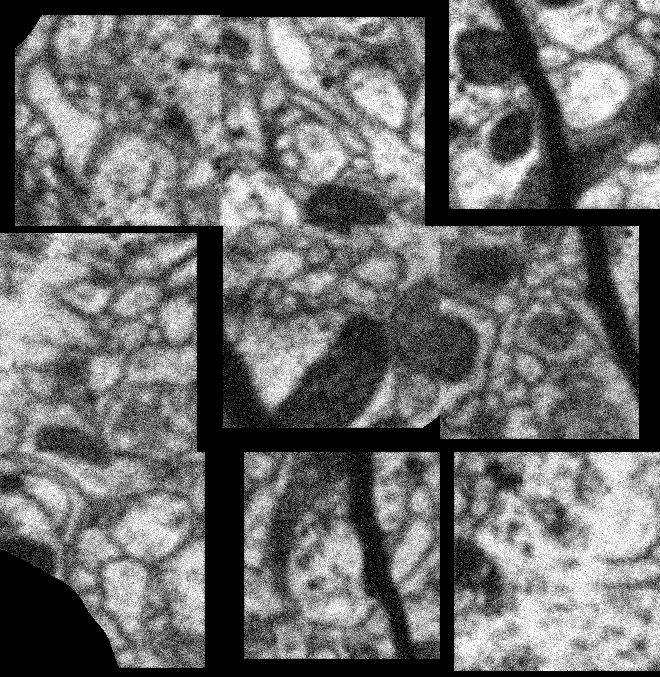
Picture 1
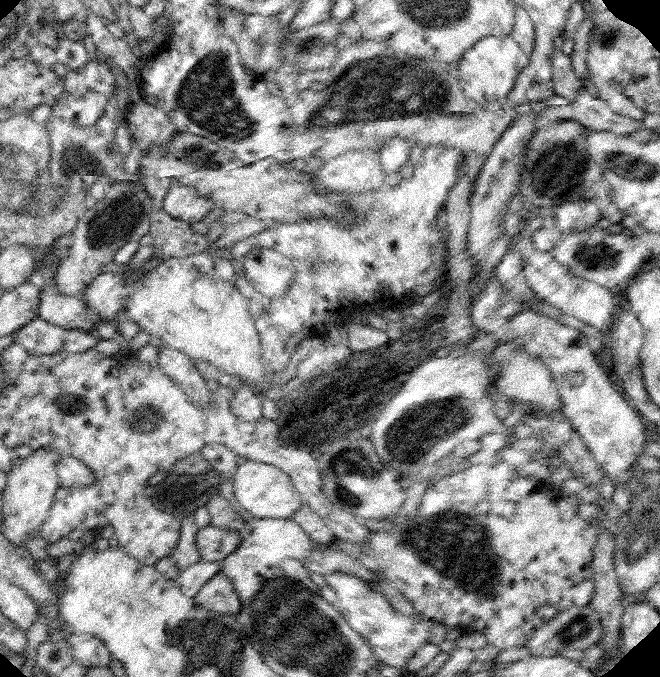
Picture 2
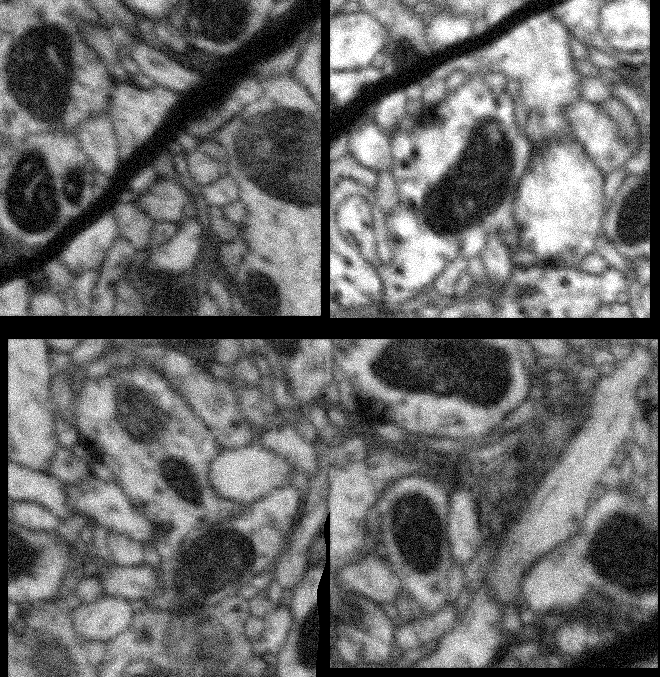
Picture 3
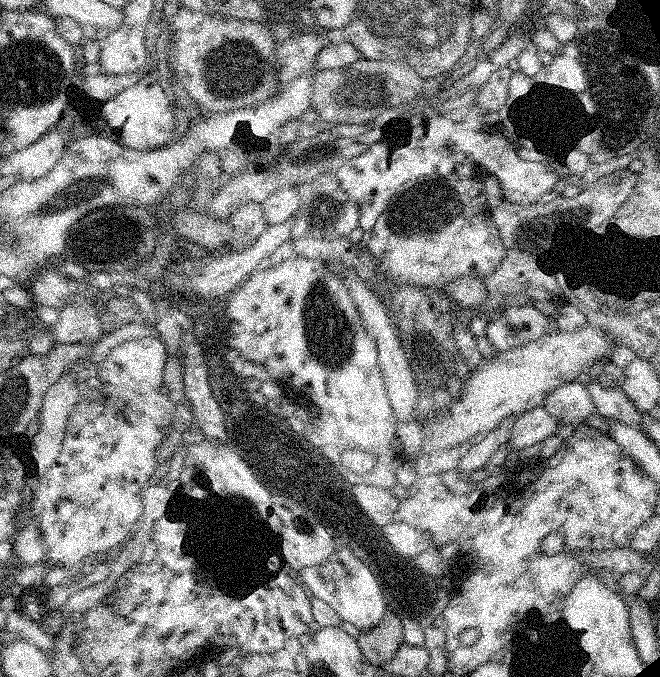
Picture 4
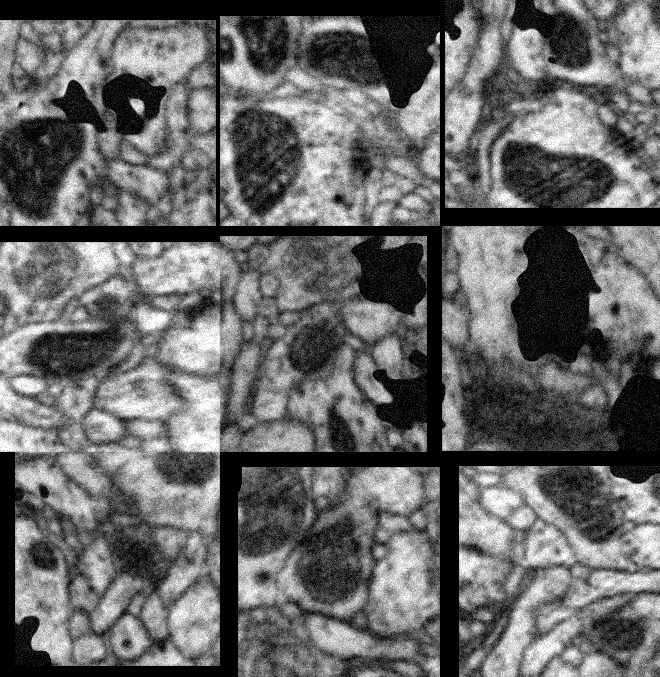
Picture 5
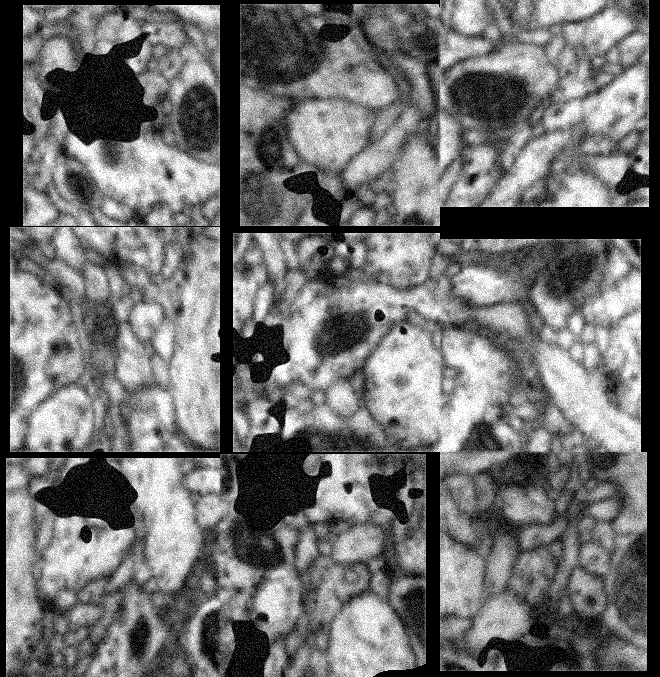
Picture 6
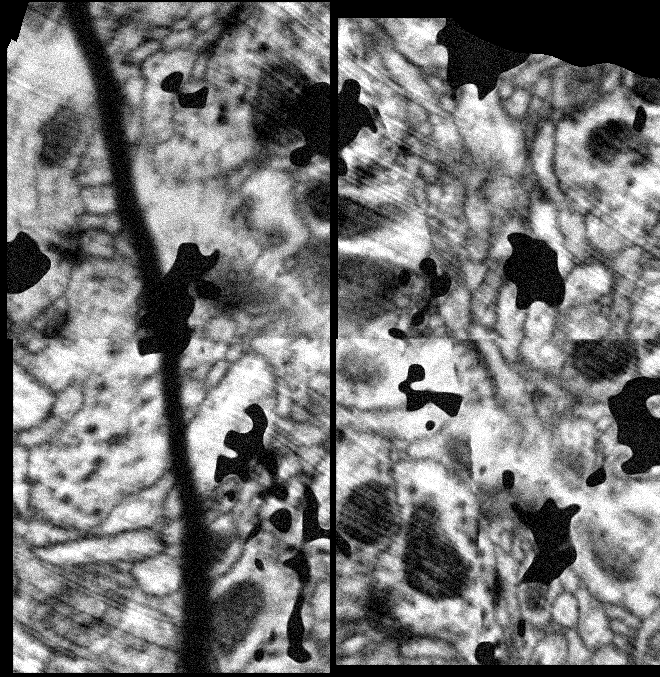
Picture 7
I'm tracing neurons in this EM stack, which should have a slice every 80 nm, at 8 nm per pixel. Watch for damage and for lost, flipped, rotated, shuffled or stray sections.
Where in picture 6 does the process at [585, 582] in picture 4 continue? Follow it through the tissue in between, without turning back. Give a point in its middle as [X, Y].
[327, 132]

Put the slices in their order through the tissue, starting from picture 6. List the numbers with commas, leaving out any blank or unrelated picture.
6, 3, 5, 2, 7, 1, 4

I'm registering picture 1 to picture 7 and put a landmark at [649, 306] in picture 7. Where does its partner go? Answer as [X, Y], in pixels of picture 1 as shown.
[250, 184]

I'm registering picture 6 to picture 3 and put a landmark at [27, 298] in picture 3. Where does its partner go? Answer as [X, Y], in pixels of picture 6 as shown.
[196, 527]

